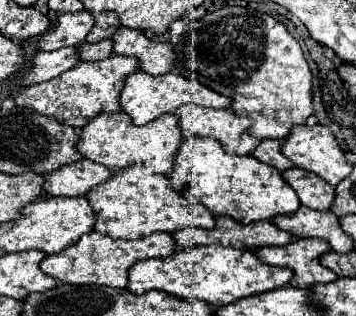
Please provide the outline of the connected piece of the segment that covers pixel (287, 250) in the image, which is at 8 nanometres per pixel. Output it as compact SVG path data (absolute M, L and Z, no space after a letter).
M295 239L283 247L261 247L255 255L267 265L281 265L293 271L291 287L307 289L313 283L331 283L337 275L319 263L319 255L331 251L327 241Z

